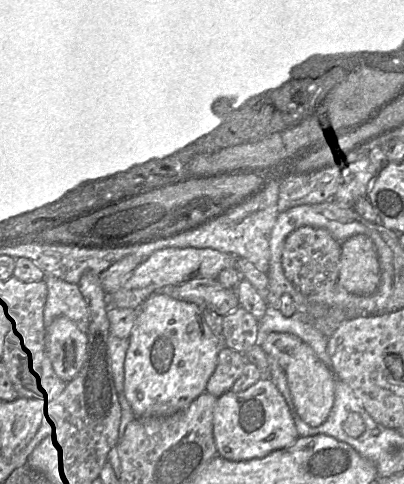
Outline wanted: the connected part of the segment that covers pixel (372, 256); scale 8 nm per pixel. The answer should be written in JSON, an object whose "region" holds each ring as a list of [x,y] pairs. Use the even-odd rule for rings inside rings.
{"region":[[[355,235],[342,243],[337,286],[357,296],[373,294],[380,282],[380,262],[374,243],[366,235]]]}

